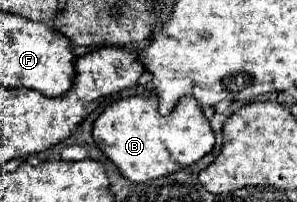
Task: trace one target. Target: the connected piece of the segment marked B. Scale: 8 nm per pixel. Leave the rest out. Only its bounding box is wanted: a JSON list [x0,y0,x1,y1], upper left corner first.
[93,94,215,182]

